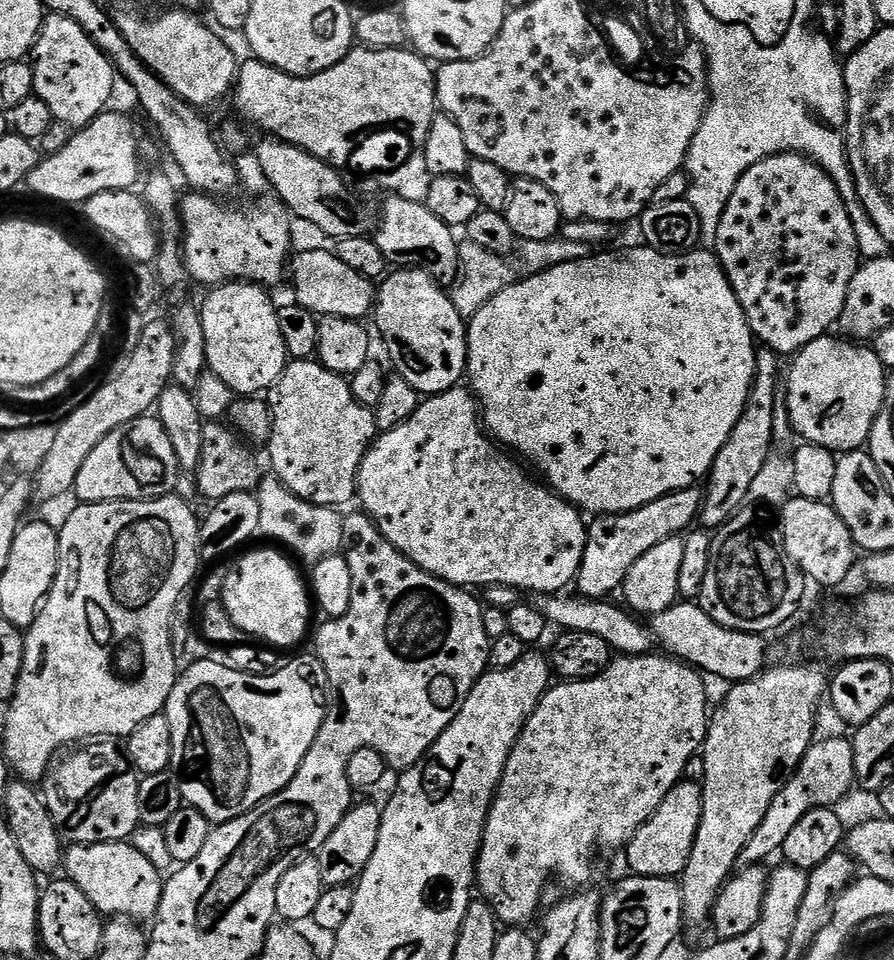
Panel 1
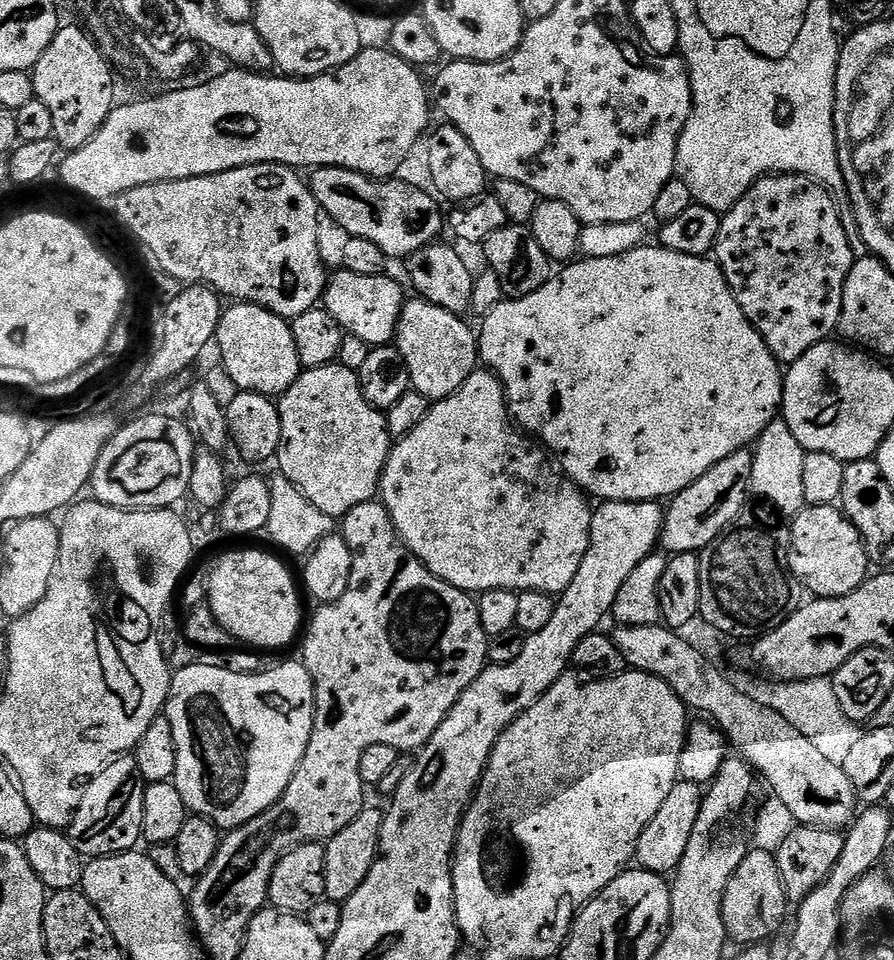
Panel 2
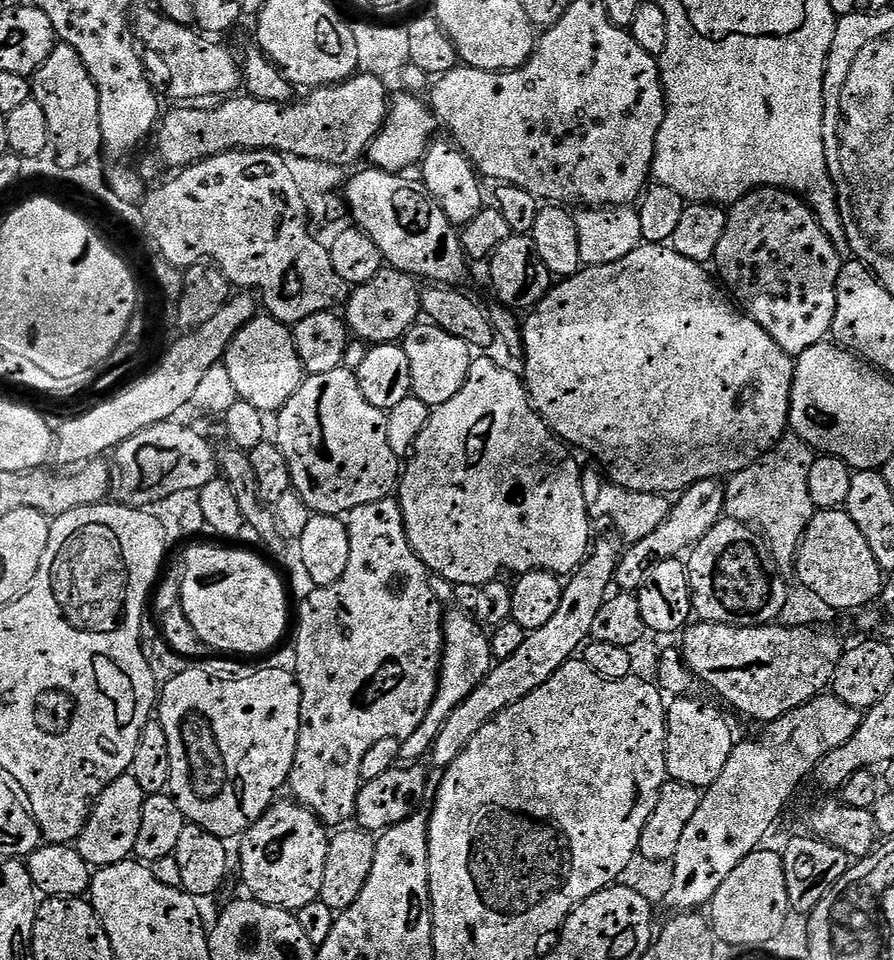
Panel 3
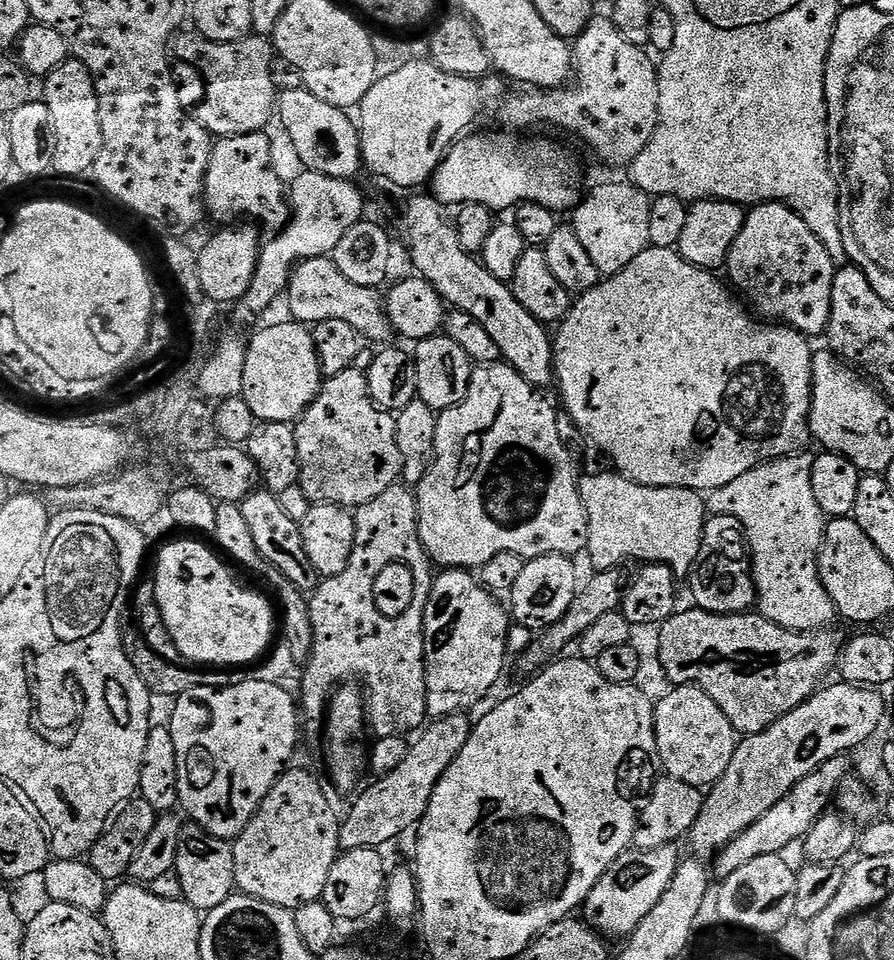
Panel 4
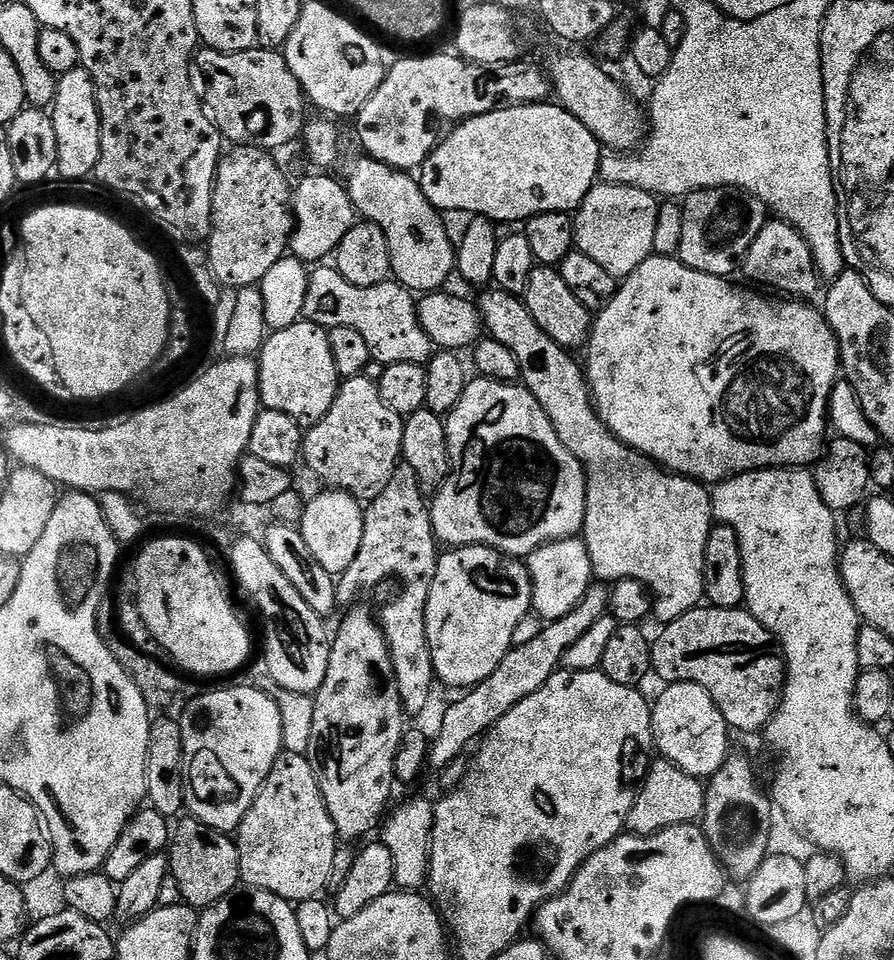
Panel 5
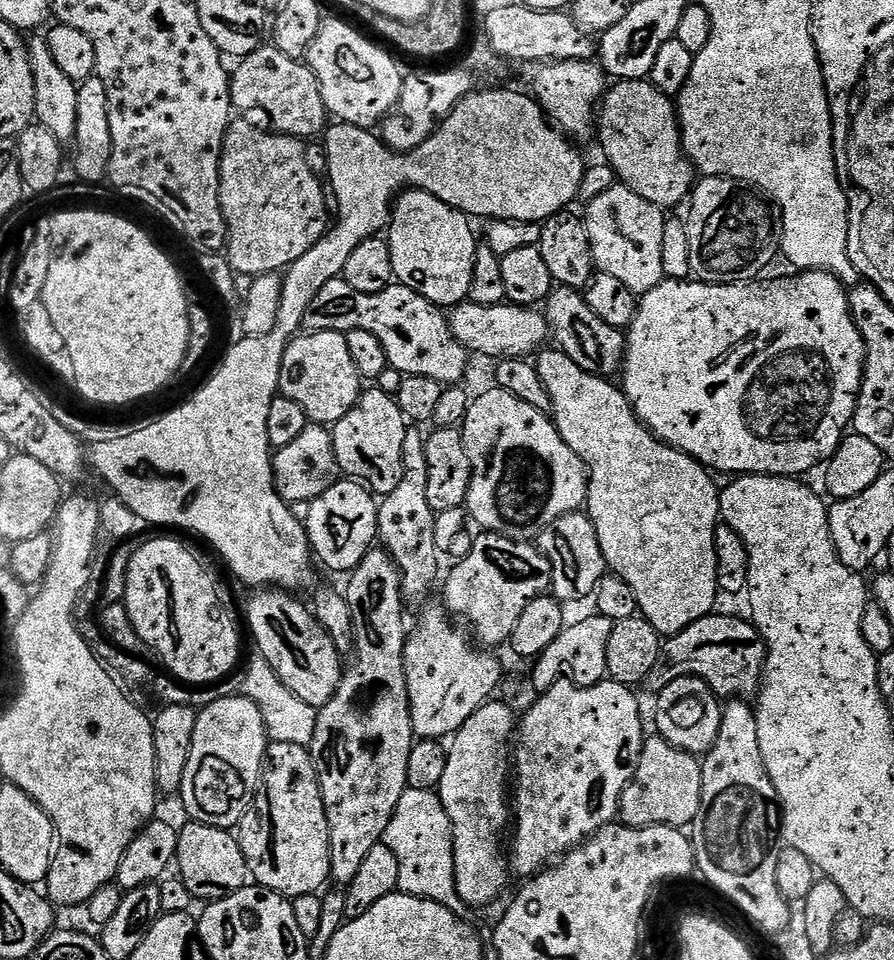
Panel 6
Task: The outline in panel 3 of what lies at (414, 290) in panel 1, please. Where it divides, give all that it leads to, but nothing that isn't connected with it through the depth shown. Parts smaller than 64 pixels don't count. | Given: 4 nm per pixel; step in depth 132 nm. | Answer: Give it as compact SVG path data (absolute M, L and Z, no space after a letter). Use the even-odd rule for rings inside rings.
M420 322L409 330L402 343L406 358L410 358L412 395L426 402L429 410L450 402L450 398L454 398L454 394L462 390L474 359L473 349L469 348L466 342L462 342L462 338L446 334L446 330L434 323Z

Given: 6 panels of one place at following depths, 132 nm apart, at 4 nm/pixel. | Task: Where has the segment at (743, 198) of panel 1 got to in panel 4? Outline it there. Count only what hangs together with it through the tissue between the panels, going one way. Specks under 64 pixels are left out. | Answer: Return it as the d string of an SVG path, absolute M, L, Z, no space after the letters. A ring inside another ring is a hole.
M757 204L745 215L742 230L728 251L727 268L728 276L732 279L731 287L737 293L745 292L768 315L765 317L775 318L779 323L803 332L809 338L823 337L827 333L838 265L830 258L826 246L822 246L818 234L814 234L814 230L810 230L803 218L787 204Z

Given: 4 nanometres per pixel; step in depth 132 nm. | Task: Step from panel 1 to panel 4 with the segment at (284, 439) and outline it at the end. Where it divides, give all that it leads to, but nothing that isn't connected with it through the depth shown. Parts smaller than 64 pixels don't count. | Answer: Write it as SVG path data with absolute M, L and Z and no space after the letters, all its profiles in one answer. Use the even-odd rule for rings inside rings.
M353 366L342 370L342 374L337 376L329 376L320 385L320 392L314 398L314 402L308 407L299 420L295 421L294 427L296 437L298 438L298 462L300 463L300 482L299 485L305 491L306 498L312 504L336 504L339 508L355 510L360 508L366 502L374 502L374 498L378 498L378 494L390 490L401 479L402 458L398 454L398 442L396 441L396 421L393 413L383 411L377 408L372 401L372 395L368 393L368 378L363 371L359 372L359 367Z

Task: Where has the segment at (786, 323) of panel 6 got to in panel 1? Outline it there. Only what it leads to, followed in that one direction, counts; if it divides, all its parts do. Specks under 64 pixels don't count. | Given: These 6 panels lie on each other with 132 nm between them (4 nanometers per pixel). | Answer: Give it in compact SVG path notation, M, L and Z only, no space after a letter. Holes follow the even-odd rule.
M647 246L639 247L628 248L625 252L600 250L597 256L596 253L589 254L581 260L566 262L545 272L517 279L515 284L490 298L488 304L483 304L466 324L466 380L478 401L483 427L505 449L513 453L521 452L516 454L541 472L539 475L547 481L552 491L563 496L584 514L596 512L592 514L617 516L619 512L633 512L666 494L699 485L712 471L712 463L718 458L722 446L726 446L730 430L734 430L734 422L742 418L750 386L756 377L758 341L752 335L728 275L715 255L711 251L693 250L683 252L680 256L667 256Z

